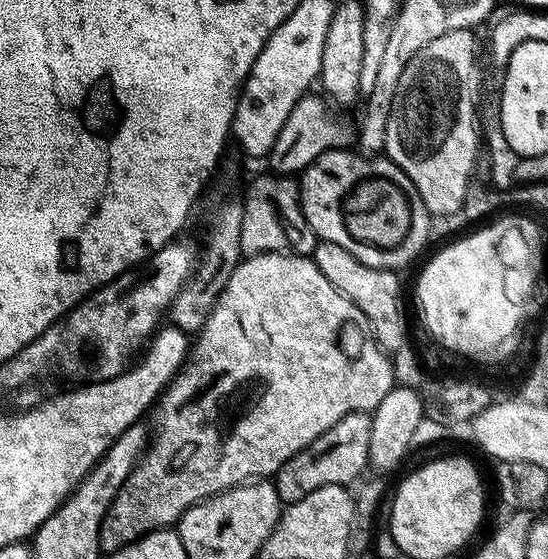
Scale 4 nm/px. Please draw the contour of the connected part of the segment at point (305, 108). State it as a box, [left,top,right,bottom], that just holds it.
[268,92,354,176]

